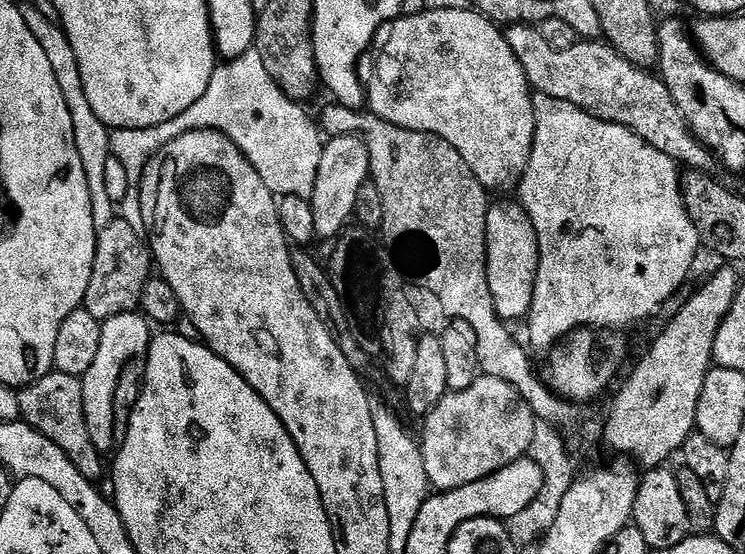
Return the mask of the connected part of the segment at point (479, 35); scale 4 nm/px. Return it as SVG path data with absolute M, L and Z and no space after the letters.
M471 7L451 8L450 10L429 8L419 11L414 13L413 16L404 14L390 24L383 24L377 30L376 37L372 40L372 47L361 56L358 71L360 80L364 83L364 98L367 111L371 115L382 118L399 128L405 128L411 132L425 132L450 142L450 146L454 146L454 150L458 150L458 154L462 154L466 166L470 166L470 170L474 170L474 178L478 178L480 185L493 193L500 192L503 188L515 189L523 178L526 166L530 162L534 130L536 129L536 115L532 105L533 89L529 85L518 58L515 57L514 50L510 48L510 42L507 41L505 33L497 25L484 17L481 12L477 12Z

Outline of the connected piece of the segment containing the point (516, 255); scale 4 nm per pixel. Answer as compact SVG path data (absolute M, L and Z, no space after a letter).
M493 201L487 212L487 246L488 246L488 281L494 306L501 320L523 321L532 308L534 286L540 261L540 247L537 242L537 231L530 221L530 216L519 204L519 201Z

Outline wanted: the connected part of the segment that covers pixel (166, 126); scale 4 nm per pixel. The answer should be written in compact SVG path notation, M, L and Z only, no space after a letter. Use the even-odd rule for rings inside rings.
M253 50L217 66L210 78L210 86L206 86L206 94L202 94L202 98L198 98L198 102L194 102L194 106L190 106L190 110L178 114L178 118L170 118L170 122L162 122L158 126L149 128L115 129L111 133L112 155L118 158L118 162L122 162L122 166L126 166L126 174L133 186L136 186L139 185L144 167L148 165L154 153L163 150L170 142L174 142L174 138L178 138L182 134L199 128L209 128L215 132L221 132L223 136L234 142L234 146L238 146L238 150L242 150L242 154L250 162L250 166L254 166L254 170L258 170L258 178L262 178L262 182L266 182L266 186L272 191L273 196L310 198L314 194L318 162L322 158L325 141L320 140L322 132L317 121L313 117L311 120L304 108L307 107L303 103L291 100L277 86L274 78L270 78L270 70L266 70L266 62L262 62L262 54Z

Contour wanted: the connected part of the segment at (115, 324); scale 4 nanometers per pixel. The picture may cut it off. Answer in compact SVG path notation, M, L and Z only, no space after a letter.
M139 311L118 314L103 321L100 326L102 342L98 342L98 355L90 370L82 377L82 406L86 410L86 430L90 430L90 442L101 454L108 454L116 448L114 442L114 392L122 368L136 357L143 357L154 335L149 321Z

